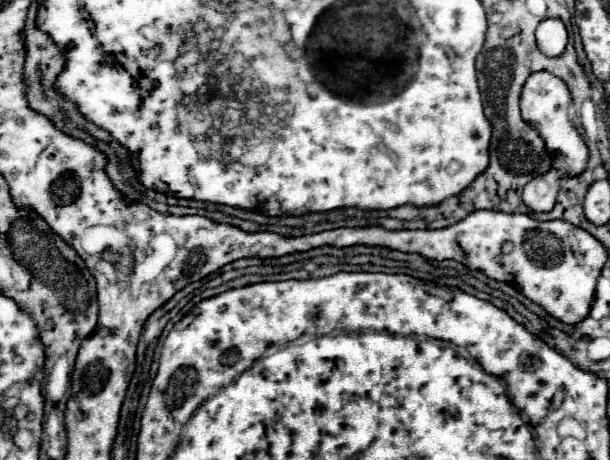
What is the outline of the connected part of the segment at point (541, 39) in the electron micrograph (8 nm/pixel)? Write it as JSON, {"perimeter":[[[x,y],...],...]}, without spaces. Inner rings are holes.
{"perimeter":[[[542,20],[536,28],[536,44],[542,50],[542,54],[554,58],[566,50],[568,44],[568,32],[562,24],[562,20]]]}

